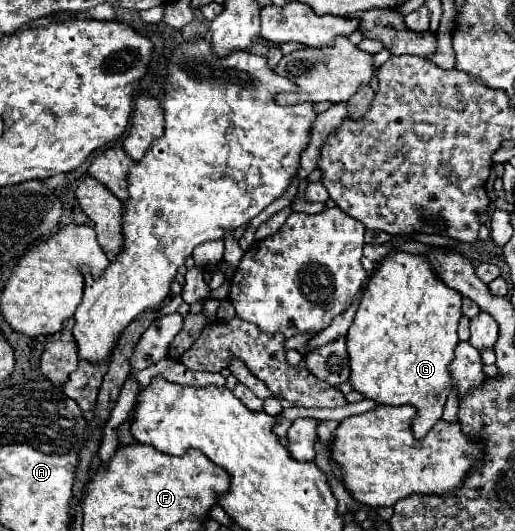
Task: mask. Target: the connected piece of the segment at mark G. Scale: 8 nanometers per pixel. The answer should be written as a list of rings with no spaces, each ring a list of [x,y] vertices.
[[[391,253],[381,261],[379,271],[369,279],[367,291],[361,299],[361,305],[355,313],[353,325],[347,333],[347,351],[349,351],[349,383],[353,391],[361,393],[367,399],[373,399],[379,405],[411,405],[417,409],[413,419],[413,435],[415,439],[423,439],[427,431],[441,419],[447,393],[451,389],[449,365],[455,359],[457,325],[461,319],[461,295],[447,289],[447,285],[439,283],[435,273],[431,271],[431,263],[423,255],[411,253]]]

